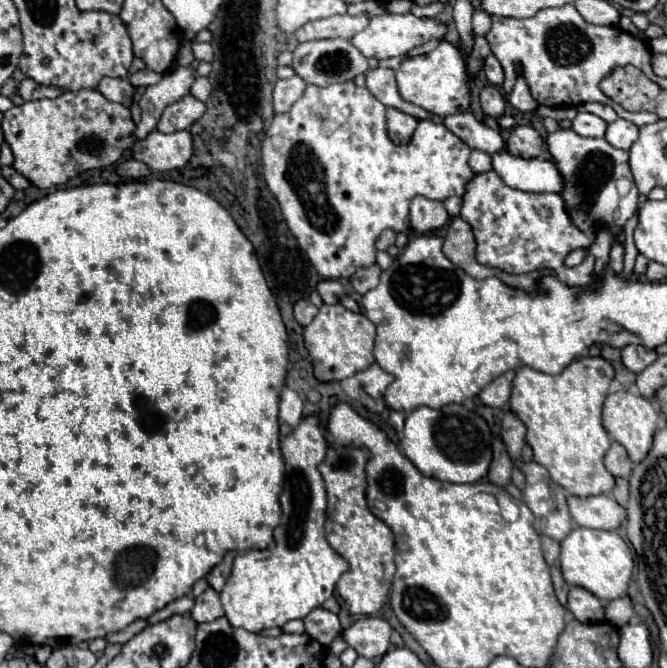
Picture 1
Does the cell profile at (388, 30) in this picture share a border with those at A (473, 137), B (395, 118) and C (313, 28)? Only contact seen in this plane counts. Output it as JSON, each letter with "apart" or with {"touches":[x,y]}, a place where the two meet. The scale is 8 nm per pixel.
{"A":"apart","B":"apart","C":{"touches":[362,29]}}

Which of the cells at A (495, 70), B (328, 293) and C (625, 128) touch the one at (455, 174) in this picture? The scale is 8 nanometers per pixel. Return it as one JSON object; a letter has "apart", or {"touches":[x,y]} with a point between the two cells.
{"A":"apart","B":{"touches":[332,278]},"C":"apart"}

